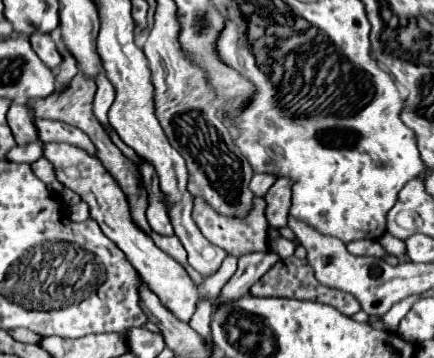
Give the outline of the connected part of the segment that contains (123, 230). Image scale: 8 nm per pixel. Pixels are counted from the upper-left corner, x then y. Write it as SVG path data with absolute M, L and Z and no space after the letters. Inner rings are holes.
M50 142L44 148L44 158L48 158L56 166L58 180L64 186L68 186L70 190L74 190L74 192L78 192L82 196L82 200L90 206L90 216L100 224L102 232L126 254L126 258L132 262L132 266L142 276L144 284L160 298L160 302L178 320L188 322L192 318L192 314L194 314L198 298L206 296L206 298L214 300L218 296L218 292L222 290L222 286L236 272L238 258L226 256L226 260L222 262L220 270L216 274L204 278L204 282L200 286L196 286L190 280L190 276L188 276L188 272L184 270L182 264L178 264L174 258L170 258L166 252L162 252L154 244L154 240L148 234L144 234L142 228L136 228L136 224L134 224L134 220L130 216L130 206L128 206L128 200L126 200L124 192L120 190L120 186L116 186L116 180L112 180L110 172L100 164L100 160L96 156L88 156L88 152L84 152L82 148L76 148L74 144Z

